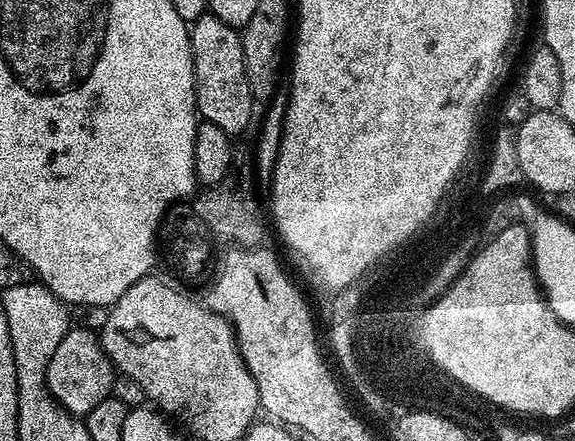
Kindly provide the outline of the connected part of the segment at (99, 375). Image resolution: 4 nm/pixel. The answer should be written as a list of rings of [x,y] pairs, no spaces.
[[[71,327],[66,337],[56,346],[56,354],[52,354],[52,362],[48,362],[46,385],[54,400],[76,417],[85,418],[105,396],[111,395],[114,387],[116,369],[106,357],[102,341],[86,328]]]

